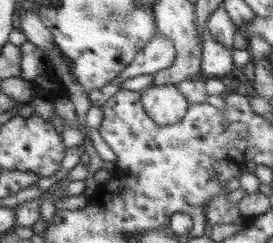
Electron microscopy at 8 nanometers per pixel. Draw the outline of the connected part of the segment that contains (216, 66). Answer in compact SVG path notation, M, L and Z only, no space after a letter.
M206 28L201 36L201 69L200 73L204 78L223 77L234 67L231 57L231 50L215 43Z

